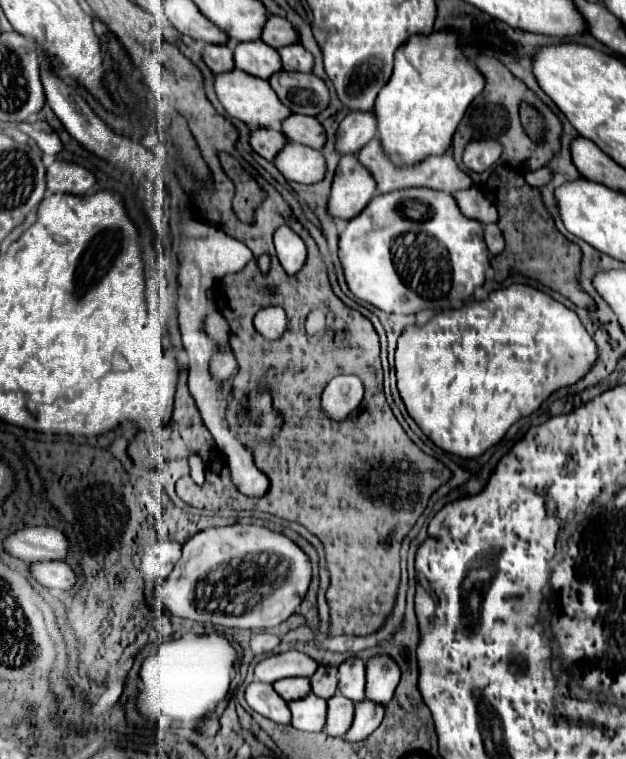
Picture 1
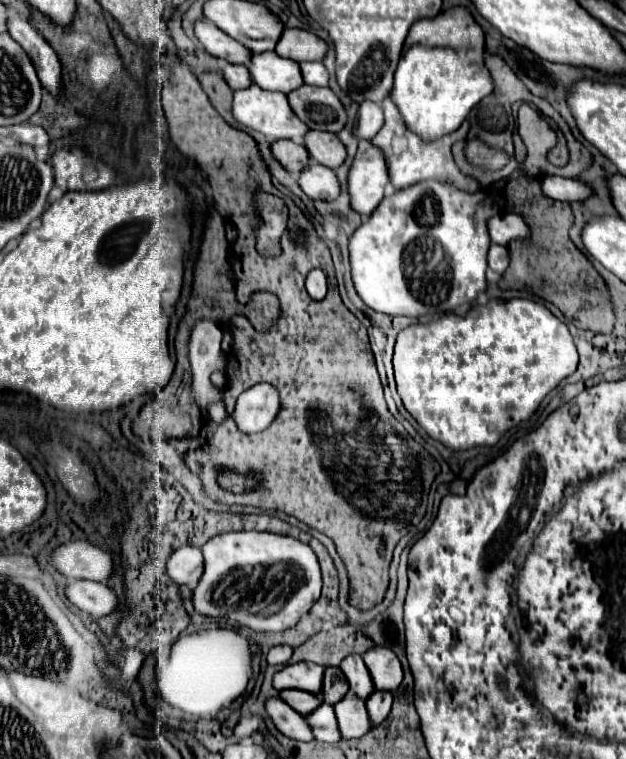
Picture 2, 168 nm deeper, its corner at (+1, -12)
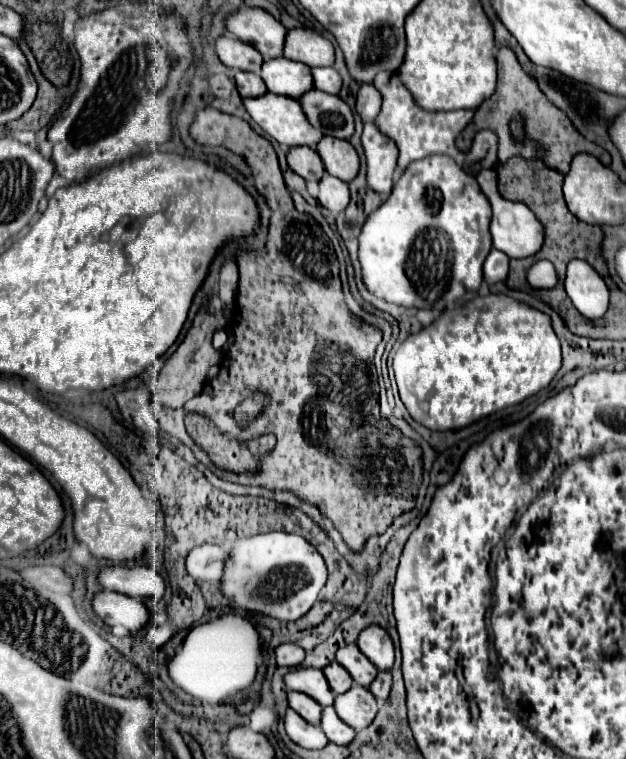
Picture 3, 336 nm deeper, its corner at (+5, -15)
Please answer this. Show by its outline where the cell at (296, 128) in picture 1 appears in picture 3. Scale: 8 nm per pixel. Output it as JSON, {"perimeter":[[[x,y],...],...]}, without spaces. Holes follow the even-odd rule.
{"perimeter":[[[324,136],[318,142],[316,150],[322,156],[328,174],[332,174],[332,176],[336,176],[344,182],[352,182],[358,176],[360,158],[358,158],[358,152],[354,150],[354,146],[348,140]]]}

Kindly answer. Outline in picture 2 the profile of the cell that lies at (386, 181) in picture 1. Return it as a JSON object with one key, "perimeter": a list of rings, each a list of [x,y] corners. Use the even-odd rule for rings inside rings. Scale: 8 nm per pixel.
{"perimeter":[[[390,97],[384,99],[382,103],[382,109],[384,109],[384,117],[386,117],[386,123],[384,127],[380,129],[380,133],[372,139],[372,145],[376,145],[384,157],[386,157],[386,165],[388,165],[388,175],[390,175],[390,185],[394,191],[400,191],[400,189],[406,189],[406,187],[412,187],[416,185],[418,181],[428,181],[428,179],[434,179],[434,181],[440,181],[440,183],[448,183],[460,191],[466,191],[466,193],[476,193],[478,191],[478,183],[466,175],[462,175],[456,165],[454,165],[454,159],[452,159],[452,145],[462,139],[460,133],[466,133],[468,131],[468,121],[458,129],[454,131],[452,135],[446,135],[434,143],[424,143],[420,141],[414,133],[410,133],[406,127],[404,127],[404,121],[398,113],[398,109],[394,107],[394,103],[390,101]]]}

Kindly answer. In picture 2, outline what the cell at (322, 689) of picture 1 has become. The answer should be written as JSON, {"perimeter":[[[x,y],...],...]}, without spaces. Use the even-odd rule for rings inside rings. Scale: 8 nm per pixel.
{"perimeter":[[[330,667],[324,673],[324,685],[322,685],[322,699],[328,705],[336,705],[344,695],[348,693],[348,681],[344,673],[338,667]]]}

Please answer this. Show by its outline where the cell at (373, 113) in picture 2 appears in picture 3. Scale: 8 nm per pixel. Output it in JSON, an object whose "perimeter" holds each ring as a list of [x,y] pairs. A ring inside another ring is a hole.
{"perimeter":[[[362,84],[358,90],[358,100],[356,100],[356,110],[358,114],[366,118],[376,118],[382,106],[382,96],[376,90],[374,84]]]}

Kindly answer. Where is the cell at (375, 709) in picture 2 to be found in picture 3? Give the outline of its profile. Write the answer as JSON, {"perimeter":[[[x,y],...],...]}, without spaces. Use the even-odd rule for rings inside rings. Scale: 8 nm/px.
{"perimeter":[[[378,672],[378,676],[374,678],[370,690],[378,698],[378,702],[384,702],[390,694],[390,686],[392,686],[392,674],[390,672]]]}

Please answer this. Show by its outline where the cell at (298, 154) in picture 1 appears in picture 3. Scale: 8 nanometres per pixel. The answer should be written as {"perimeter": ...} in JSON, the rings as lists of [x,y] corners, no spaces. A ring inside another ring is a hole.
{"perimeter":[[[326,174],[320,184],[318,184],[318,200],[324,208],[328,208],[334,214],[340,214],[342,210],[346,210],[346,206],[350,204],[350,192],[348,192],[348,184]]]}

